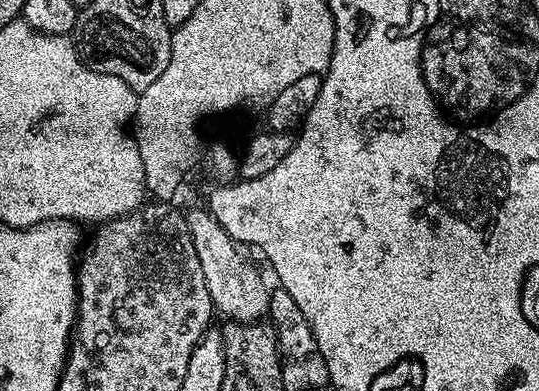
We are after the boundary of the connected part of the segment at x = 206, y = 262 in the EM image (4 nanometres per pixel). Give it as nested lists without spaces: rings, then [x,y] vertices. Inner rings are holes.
[[[206,207],[186,209],[187,229],[193,238],[193,250],[201,261],[205,274],[205,286],[209,286],[212,309],[228,321],[236,324],[254,324],[267,316],[271,301],[271,288],[263,281],[263,276],[242,256],[240,245],[217,222],[217,218]]]

